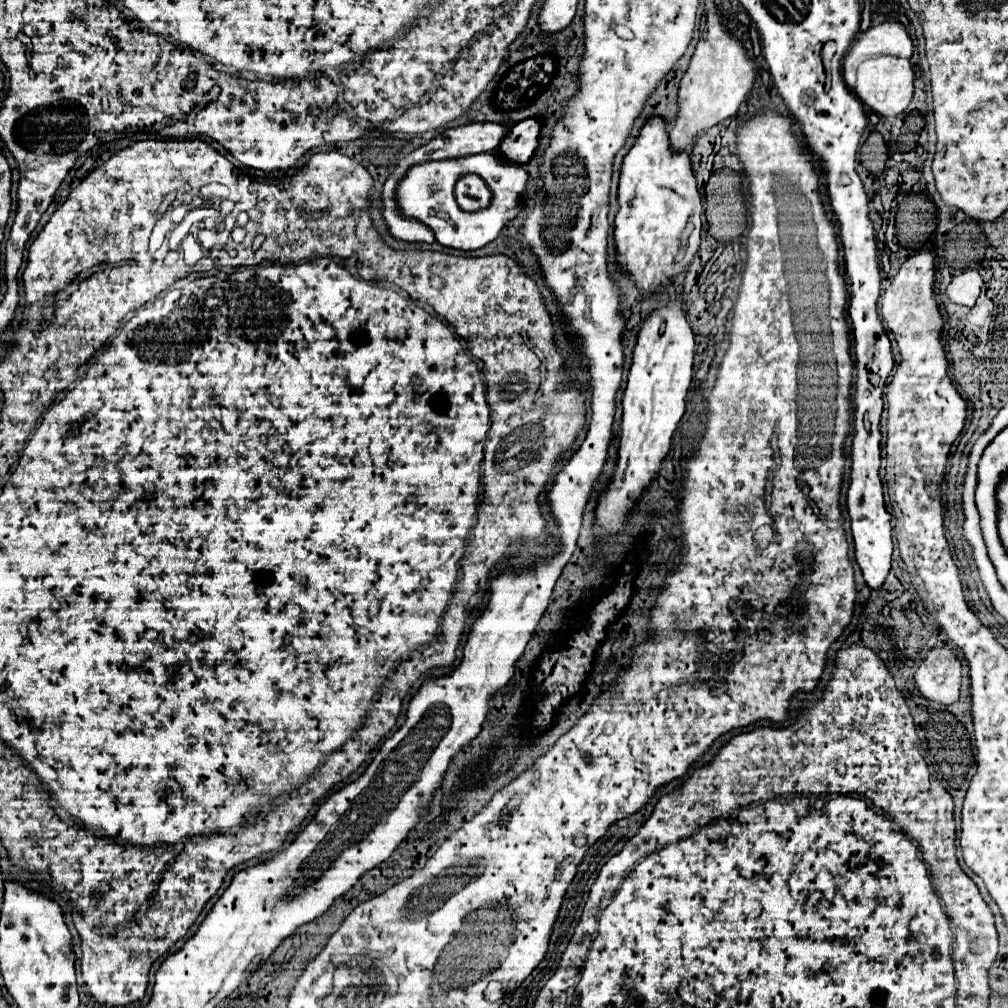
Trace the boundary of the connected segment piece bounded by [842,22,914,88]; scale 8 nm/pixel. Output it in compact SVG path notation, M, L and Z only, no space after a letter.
M884 22L878 26L868 28L850 48L850 52L844 58L844 80L848 88L856 86L856 68L864 60L876 58L876 56L900 56L910 58L914 52L912 40L902 24L898 22Z

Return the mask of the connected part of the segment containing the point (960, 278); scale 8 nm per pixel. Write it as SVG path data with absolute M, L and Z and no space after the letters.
M968 269L956 276L948 286L948 298L962 306L974 306L976 298L980 296L984 280L977 270Z

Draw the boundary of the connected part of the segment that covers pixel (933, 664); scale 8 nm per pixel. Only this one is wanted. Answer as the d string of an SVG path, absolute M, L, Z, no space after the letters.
M935 647L915 673L916 688L926 700L944 706L954 704L960 694L960 660L947 647Z

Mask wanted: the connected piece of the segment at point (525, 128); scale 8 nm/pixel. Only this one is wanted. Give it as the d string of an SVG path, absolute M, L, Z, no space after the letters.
M528 118L518 122L514 128L508 130L506 138L498 146L498 156L502 156L510 164L526 164L536 148L538 148L538 134L540 134L540 120Z

